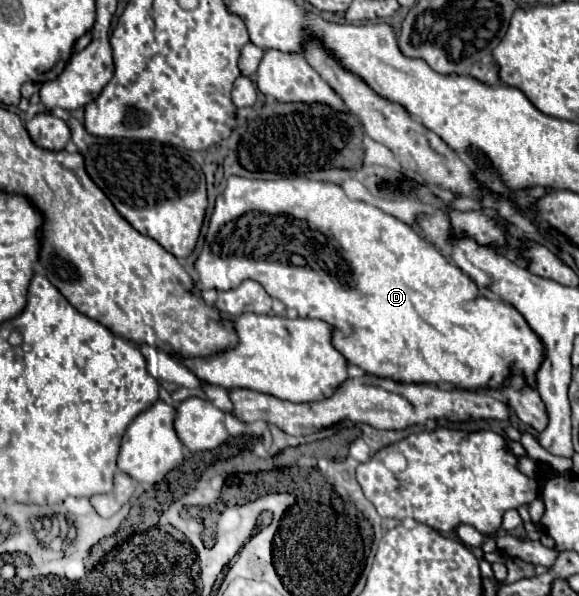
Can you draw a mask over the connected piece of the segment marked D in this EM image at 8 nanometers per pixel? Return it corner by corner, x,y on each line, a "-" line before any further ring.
230,177
226,189
216,197
216,205
210,217
210,227
206,233
206,245
202,247
196,263
196,273
200,275
194,281
194,291
228,291
232,287
238,287
242,281
252,279
258,281
266,293
278,301
282,301
288,309
296,309
300,317
304,319
320,319
326,321
332,327
332,343
334,347
346,357
348,363
354,363
362,367
370,375
378,377
390,377
394,381
402,383
452,383
454,387
462,389
498,389
504,381
504,377
510,373
510,367
514,373
522,373
530,385
534,385
536,369
540,367
544,359
542,343
536,337
536,333
528,327
526,319
514,309
500,301
480,297
476,285
446,257
442,257
436,249
432,249
428,243
424,243
408,225
404,225
400,219
380,211
378,207
372,207
362,201
352,201
346,197
342,187
312,179
276,179
276,181
260,181
260,179
244,179
244,177

